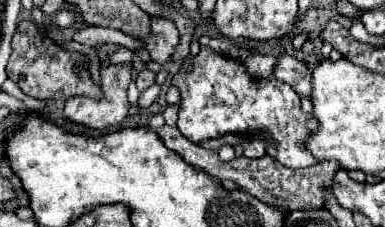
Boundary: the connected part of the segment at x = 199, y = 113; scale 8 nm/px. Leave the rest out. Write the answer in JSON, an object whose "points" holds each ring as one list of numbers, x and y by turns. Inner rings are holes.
{"points":[[202,47,200,53,190,61,190,67,184,63,170,83,178,87,182,95,178,111,180,133,192,143,216,139,226,133,254,133,256,139,264,141,266,153,272,159,280,161,284,167,302,169,318,163,314,155,308,153,304,143,316,131,316,127,320,127,320,123,312,115,302,111,300,97,288,83,276,77,256,79,248,75,244,63,226,57,210,47],[262,131,266,131,266,135],[268,139,274,143,268,143]]}

